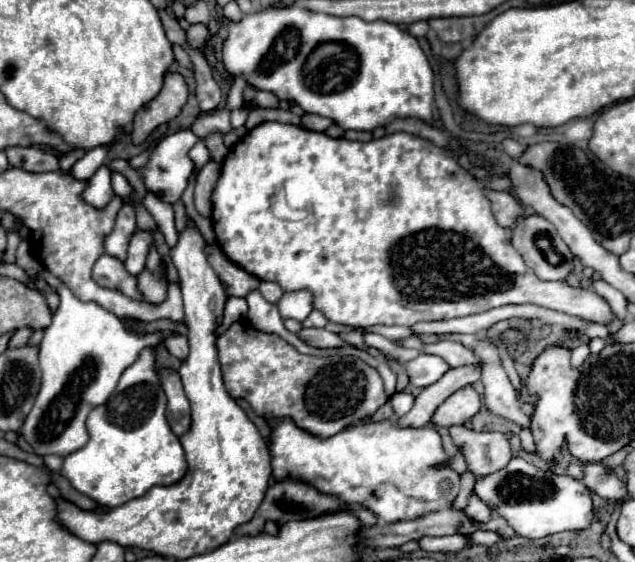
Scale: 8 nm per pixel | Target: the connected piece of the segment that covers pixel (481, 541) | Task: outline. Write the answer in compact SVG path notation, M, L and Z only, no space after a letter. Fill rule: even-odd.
M475 531L467 536L469 546L491 546L497 542L497 534L488 531Z

